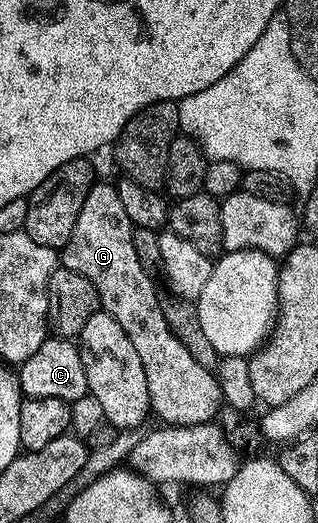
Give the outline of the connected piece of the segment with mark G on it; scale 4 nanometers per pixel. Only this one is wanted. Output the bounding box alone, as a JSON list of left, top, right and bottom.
[59,180,223,426]

